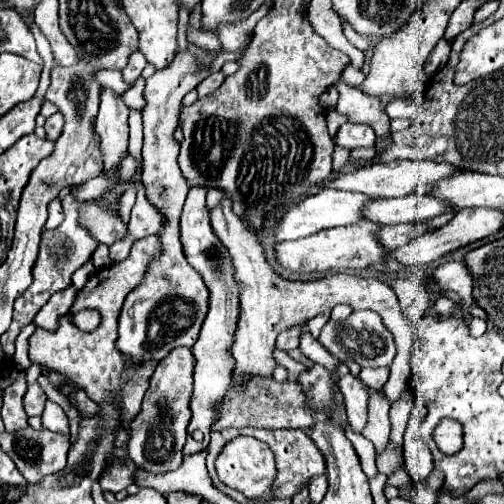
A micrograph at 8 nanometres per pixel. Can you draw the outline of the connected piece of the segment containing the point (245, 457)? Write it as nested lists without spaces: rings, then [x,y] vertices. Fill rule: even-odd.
[[[238,436],[234,440],[230,440],[224,450],[220,452],[220,456],[216,458],[216,472],[218,472],[218,478],[226,484],[226,486],[232,486],[236,490],[240,490],[242,494],[248,496],[248,500],[256,500],[256,498],[266,498],[268,492],[270,492],[270,486],[272,486],[272,480],[276,476],[276,466],[274,466],[274,454],[272,450],[252,438],[252,436]]]

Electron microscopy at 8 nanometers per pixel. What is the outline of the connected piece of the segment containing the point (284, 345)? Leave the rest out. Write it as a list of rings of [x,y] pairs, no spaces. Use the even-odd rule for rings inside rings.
[[[298,326],[284,330],[284,332],[278,336],[278,340],[276,340],[276,348],[278,348],[278,350],[292,350],[292,348],[298,348],[300,332],[302,332],[302,328],[298,328]]]

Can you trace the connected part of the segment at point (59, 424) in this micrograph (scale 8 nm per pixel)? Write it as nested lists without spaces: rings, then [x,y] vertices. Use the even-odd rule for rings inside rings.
[[[46,400],[46,408],[44,408],[44,414],[42,414],[42,424],[44,424],[44,428],[48,428],[52,432],[60,432],[64,436],[70,434],[68,418],[66,418],[64,410],[58,404],[54,404],[52,400]]]

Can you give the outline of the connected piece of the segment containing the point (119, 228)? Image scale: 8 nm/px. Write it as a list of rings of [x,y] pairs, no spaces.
[[[86,202],[80,208],[80,222],[84,222],[88,230],[92,230],[94,238],[100,244],[112,246],[116,240],[122,240],[128,234],[128,226],[122,220],[114,218],[114,214],[108,208],[94,206],[94,202]]]

